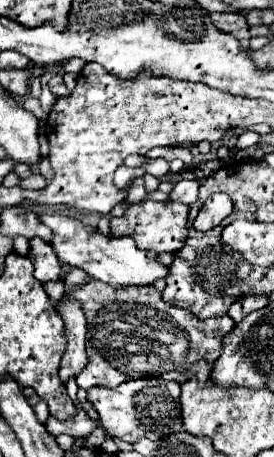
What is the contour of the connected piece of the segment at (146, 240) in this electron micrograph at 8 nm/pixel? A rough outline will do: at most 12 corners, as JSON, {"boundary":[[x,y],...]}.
{"boundary":[[140,202],[112,218],[112,236],[152,252],[178,252],[188,206]]}

